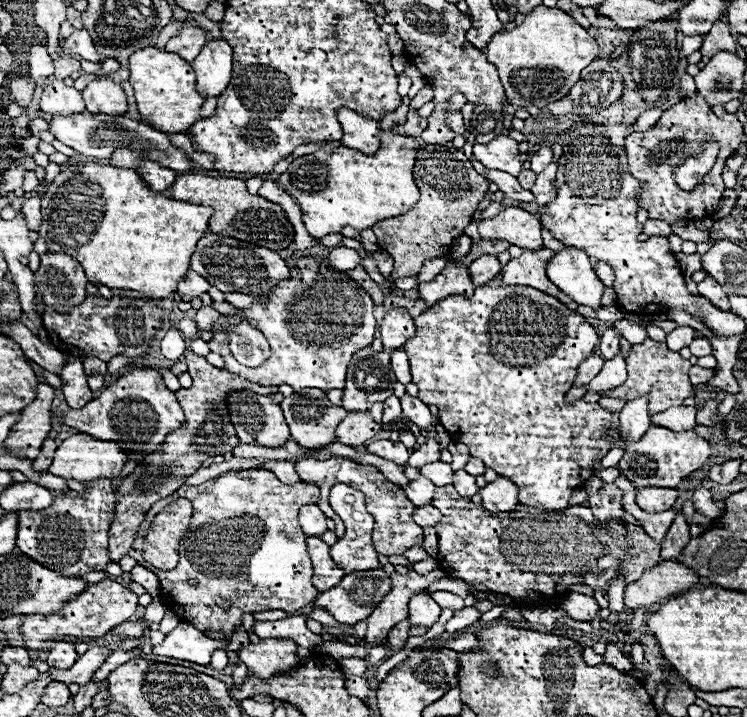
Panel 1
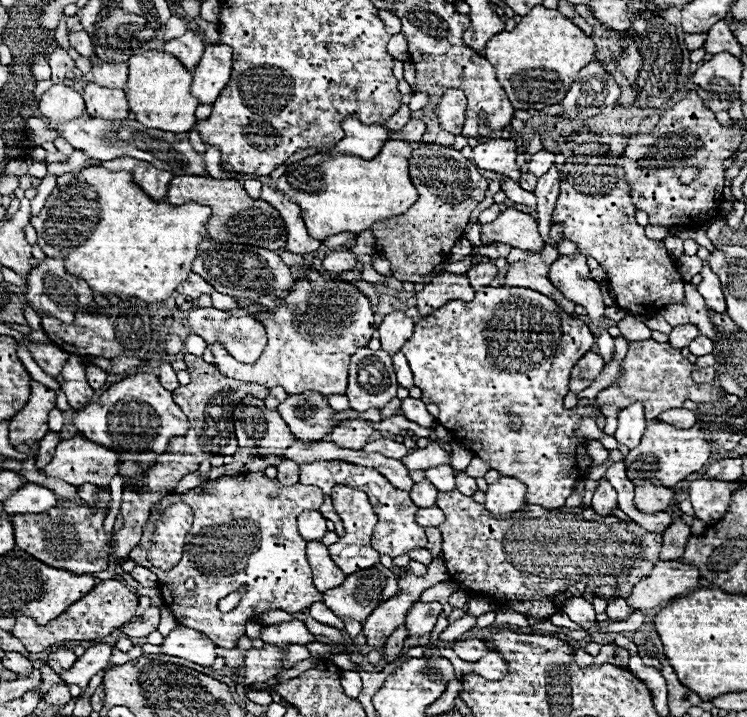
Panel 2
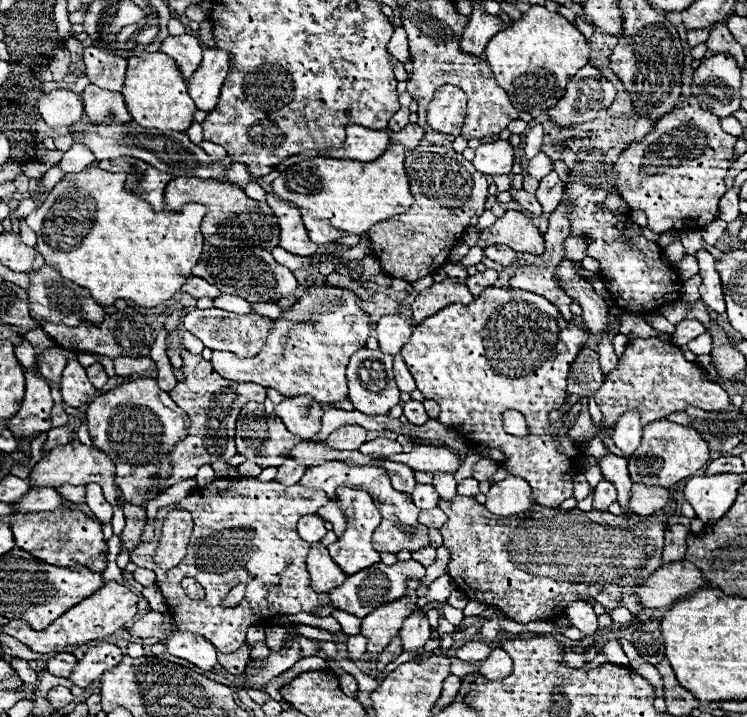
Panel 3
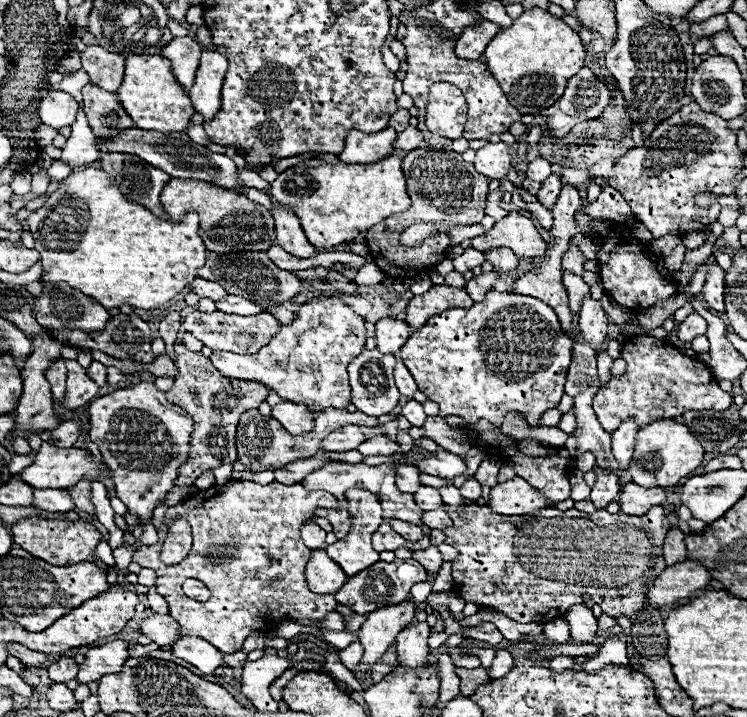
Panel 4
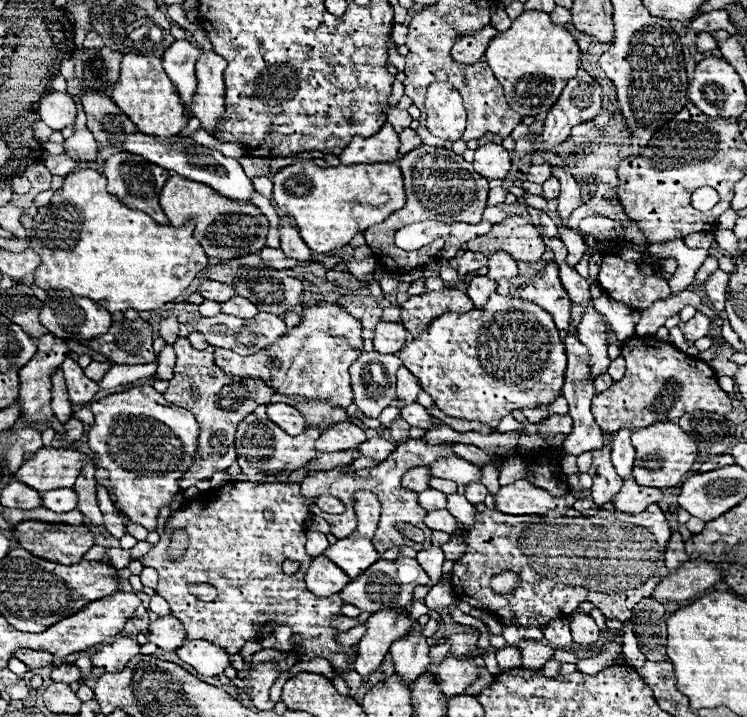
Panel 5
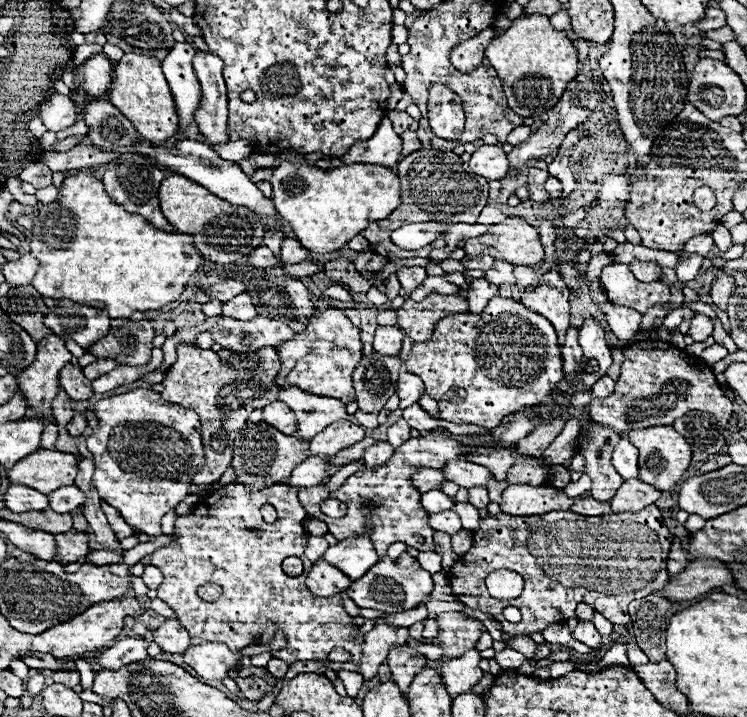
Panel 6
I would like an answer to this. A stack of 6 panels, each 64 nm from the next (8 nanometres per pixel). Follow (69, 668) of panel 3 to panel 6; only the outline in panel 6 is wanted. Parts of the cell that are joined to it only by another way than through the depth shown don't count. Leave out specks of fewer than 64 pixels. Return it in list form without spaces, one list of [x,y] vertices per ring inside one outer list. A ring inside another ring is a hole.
[[[60,670],[60,672],[54,672],[52,674],[52,680],[56,684],[64,684],[68,688],[74,688],[80,684],[80,674],[78,672],[72,672],[72,670]]]

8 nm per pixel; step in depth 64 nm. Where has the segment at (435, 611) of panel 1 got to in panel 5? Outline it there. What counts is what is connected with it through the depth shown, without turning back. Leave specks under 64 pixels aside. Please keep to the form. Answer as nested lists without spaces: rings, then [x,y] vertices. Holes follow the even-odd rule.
[[[418,630],[416,634],[410,632],[408,636],[396,640],[390,648],[390,654],[392,654],[394,670],[404,684],[414,682],[430,666],[428,644],[426,638],[422,636],[422,630]]]

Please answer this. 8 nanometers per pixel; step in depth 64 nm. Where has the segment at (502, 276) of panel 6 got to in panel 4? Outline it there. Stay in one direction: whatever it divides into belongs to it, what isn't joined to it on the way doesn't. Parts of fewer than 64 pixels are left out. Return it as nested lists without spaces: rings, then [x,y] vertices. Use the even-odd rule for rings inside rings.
[[[496,248],[492,252],[486,252],[486,260],[494,266],[496,274],[508,274],[518,268],[518,260],[514,252],[508,252],[506,248]]]

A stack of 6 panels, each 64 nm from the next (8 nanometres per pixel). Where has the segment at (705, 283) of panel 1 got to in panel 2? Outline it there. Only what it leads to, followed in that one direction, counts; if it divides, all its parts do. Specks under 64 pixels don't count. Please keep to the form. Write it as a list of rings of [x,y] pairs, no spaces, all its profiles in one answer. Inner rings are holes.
[[[700,246],[698,248],[698,256],[702,258],[702,282],[698,284],[698,292],[704,296],[706,300],[706,306],[714,312],[726,312],[726,302],[724,302],[724,294],[722,294],[722,286],[720,286],[720,280],[718,276],[710,270],[710,264],[708,264],[708,258],[710,258],[710,252]]]

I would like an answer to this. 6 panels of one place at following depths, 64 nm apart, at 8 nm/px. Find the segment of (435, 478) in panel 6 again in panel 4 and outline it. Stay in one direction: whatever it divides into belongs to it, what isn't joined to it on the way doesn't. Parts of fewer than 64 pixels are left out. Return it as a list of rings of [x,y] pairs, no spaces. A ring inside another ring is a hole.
[[[400,466],[400,468],[396,468],[398,470],[398,474],[396,474],[396,484],[398,484],[398,488],[402,490],[402,492],[416,492],[416,488],[420,488],[422,484],[420,484],[420,470],[416,468],[416,466]]]

